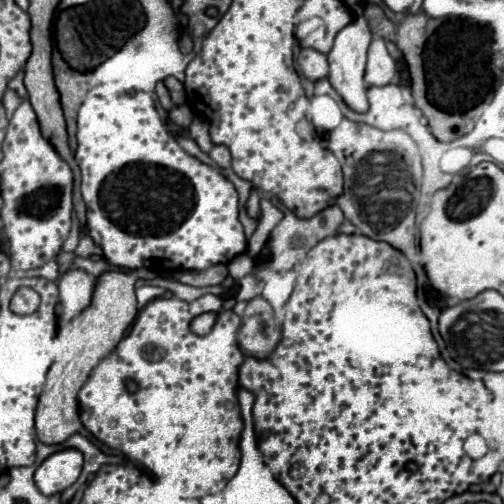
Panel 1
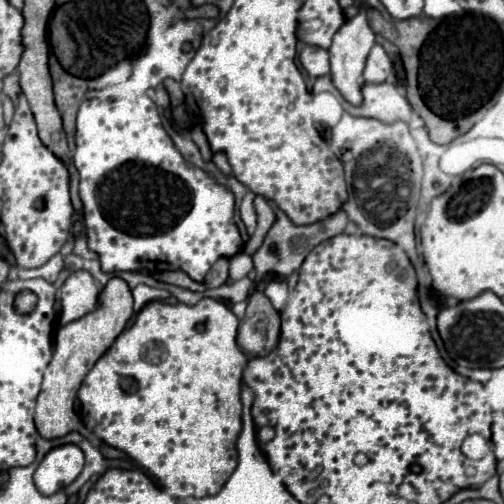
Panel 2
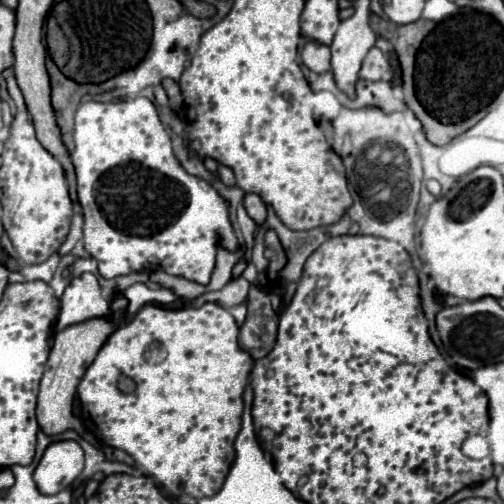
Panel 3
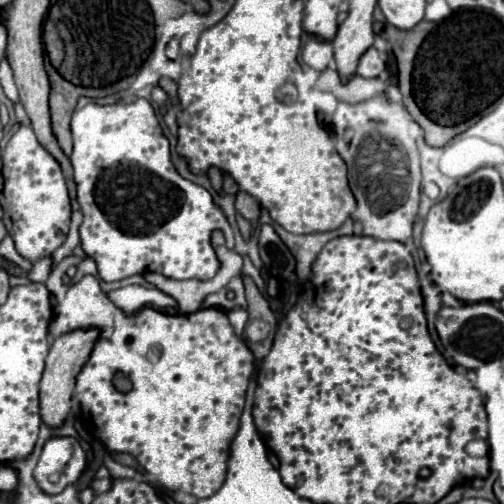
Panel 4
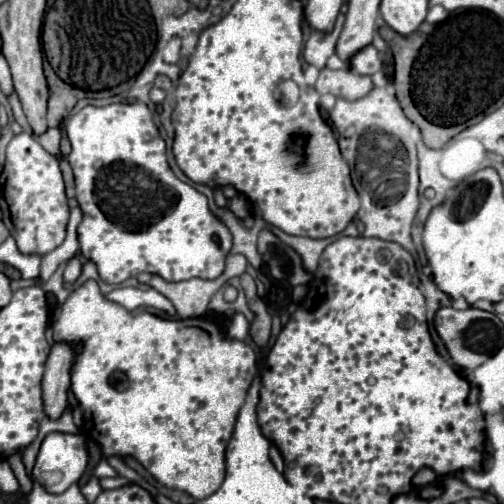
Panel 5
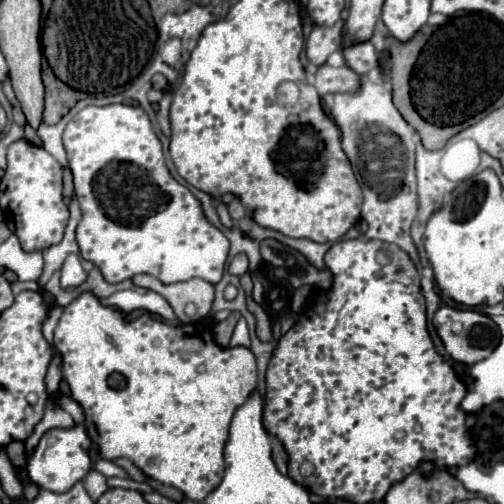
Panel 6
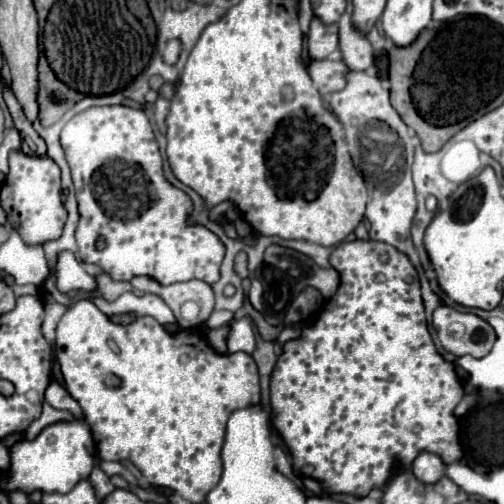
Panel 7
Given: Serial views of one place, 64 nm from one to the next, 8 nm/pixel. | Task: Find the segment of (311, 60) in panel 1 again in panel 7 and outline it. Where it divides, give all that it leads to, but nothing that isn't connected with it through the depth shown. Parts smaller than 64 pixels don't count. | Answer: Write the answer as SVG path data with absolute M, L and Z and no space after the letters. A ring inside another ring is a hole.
M312 18L308 32L310 58L324 60L334 50L338 50L338 24L322 24L318 18Z

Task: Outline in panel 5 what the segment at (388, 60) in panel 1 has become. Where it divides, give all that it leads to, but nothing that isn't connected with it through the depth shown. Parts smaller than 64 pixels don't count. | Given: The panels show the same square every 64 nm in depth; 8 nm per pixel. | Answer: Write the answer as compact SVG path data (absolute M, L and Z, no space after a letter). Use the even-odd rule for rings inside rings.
M374 46L362 48L358 54L354 54L350 58L350 70L354 70L356 74L362 74L362 76L372 76L372 74L380 72L382 60L378 56L378 50Z

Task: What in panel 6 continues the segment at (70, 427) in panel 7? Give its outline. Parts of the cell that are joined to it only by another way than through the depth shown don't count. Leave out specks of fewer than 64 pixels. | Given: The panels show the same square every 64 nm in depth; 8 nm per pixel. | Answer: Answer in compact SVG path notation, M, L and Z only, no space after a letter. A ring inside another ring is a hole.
M74 426L70 430L62 428L48 430L42 436L40 444L36 446L36 452L32 452L32 456L26 462L30 480L50 492L66 492L68 488L72 488L72 484L80 482L90 472L92 462L88 456L88 448L90 448L90 438L84 426Z

